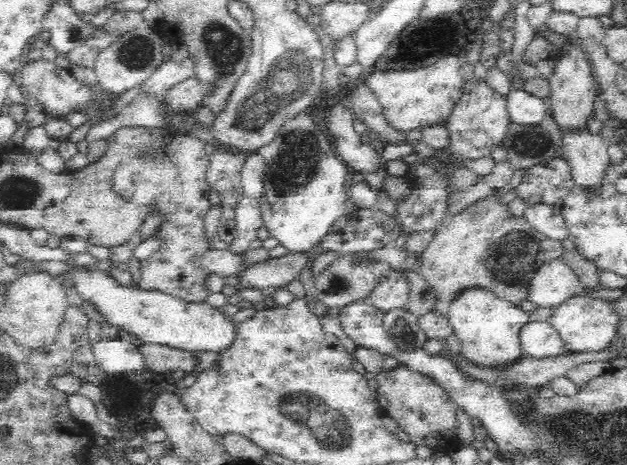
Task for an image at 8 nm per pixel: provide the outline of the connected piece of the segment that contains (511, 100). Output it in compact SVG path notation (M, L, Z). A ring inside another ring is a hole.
M514 90L507 95L506 109L510 123L540 126L546 117L546 102L532 97L524 90Z

